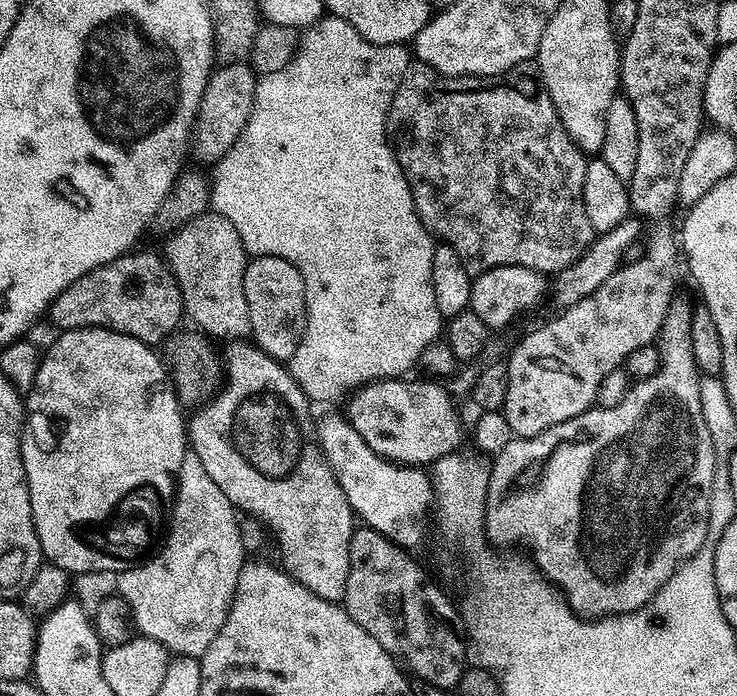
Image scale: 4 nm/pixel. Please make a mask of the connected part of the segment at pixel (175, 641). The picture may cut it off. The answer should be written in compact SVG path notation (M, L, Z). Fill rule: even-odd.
M188 450L185 451L182 466L174 480L174 503L166 546L162 546L154 559L119 573L115 577L115 591L130 606L139 635L156 639L169 653L184 658L199 658L210 646L210 642L214 642L218 630L222 630L226 622L238 586L238 574L244 569L245 563L238 510L230 502L230 498L226 498L226 494L218 490L214 478L206 474L198 454Z

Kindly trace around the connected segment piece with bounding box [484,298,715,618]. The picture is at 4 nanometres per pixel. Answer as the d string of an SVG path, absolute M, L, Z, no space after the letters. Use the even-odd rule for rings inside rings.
M673 299L668 307L668 313L660 327L660 335L655 341L654 347L659 353L660 364L653 376L635 381L622 398L622 402L618 402L618 406L593 406L587 412L578 414L566 422L558 422L558 426L550 426L550 430L542 430L542 434L513 438L500 452L495 453L493 460L496 461L491 461L488 470L488 493L484 499L485 533L489 537L492 535L496 540L525 540L532 547L531 559L543 573L544 579L555 585L568 601L568 605L586 618L621 616L648 604L656 591L675 574L676 569L685 560L689 560L709 539L711 482L714 479L715 468L714 445L702 416L702 403L699 397L702 377L696 371L694 350L690 350L693 305L680 299Z

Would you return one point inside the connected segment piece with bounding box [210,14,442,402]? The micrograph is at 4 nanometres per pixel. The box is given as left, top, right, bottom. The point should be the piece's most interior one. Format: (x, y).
(312, 178)

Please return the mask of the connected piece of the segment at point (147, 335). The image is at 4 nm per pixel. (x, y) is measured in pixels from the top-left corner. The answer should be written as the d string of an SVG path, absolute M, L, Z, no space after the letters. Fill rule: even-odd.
M129 251L127 254L119 256L117 260L111 260L109 264L95 268L87 276L78 278L70 286L66 286L66 290L62 290L62 294L58 294L58 298L54 298L50 309L50 317L52 316L53 322L57 324L57 329L109 327L113 328L115 332L130 334L149 346L156 346L159 340L166 339L165 341L167 341L177 331L175 328L179 326L180 320L185 319L180 287L171 268L159 255L156 257L152 252L136 251Z

